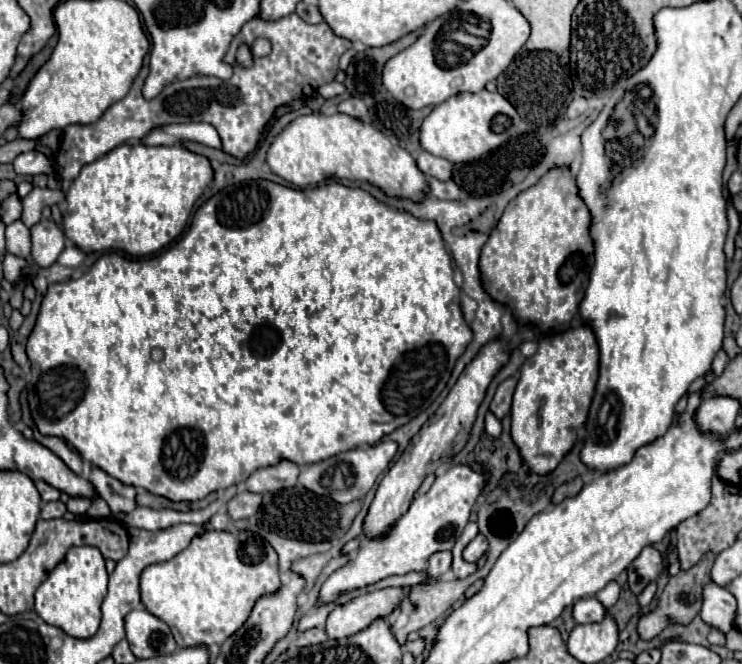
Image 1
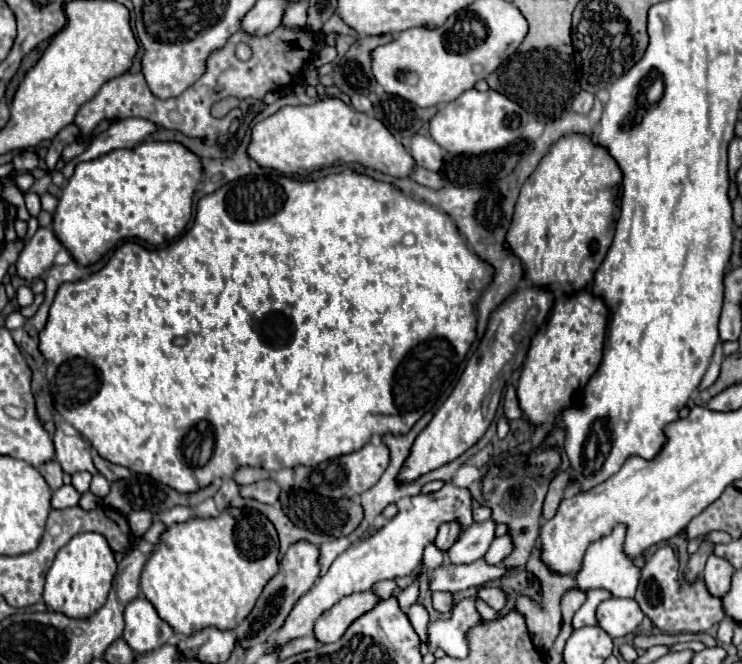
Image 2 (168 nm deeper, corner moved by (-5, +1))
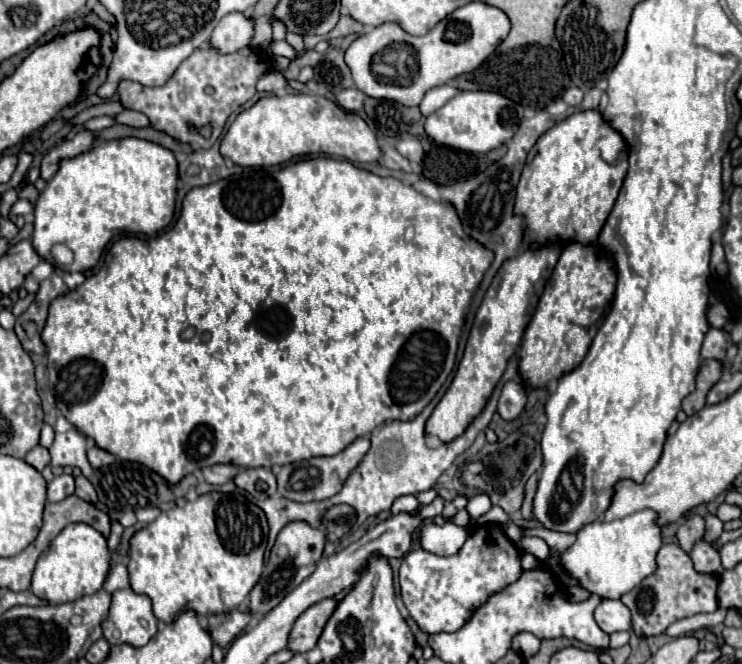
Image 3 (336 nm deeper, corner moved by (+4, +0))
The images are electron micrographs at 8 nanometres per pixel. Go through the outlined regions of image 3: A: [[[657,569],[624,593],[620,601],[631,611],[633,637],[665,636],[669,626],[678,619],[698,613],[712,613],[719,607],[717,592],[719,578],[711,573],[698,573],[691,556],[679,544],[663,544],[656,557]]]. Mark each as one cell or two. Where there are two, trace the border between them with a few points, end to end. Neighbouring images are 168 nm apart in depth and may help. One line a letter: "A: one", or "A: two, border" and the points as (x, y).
A: one

